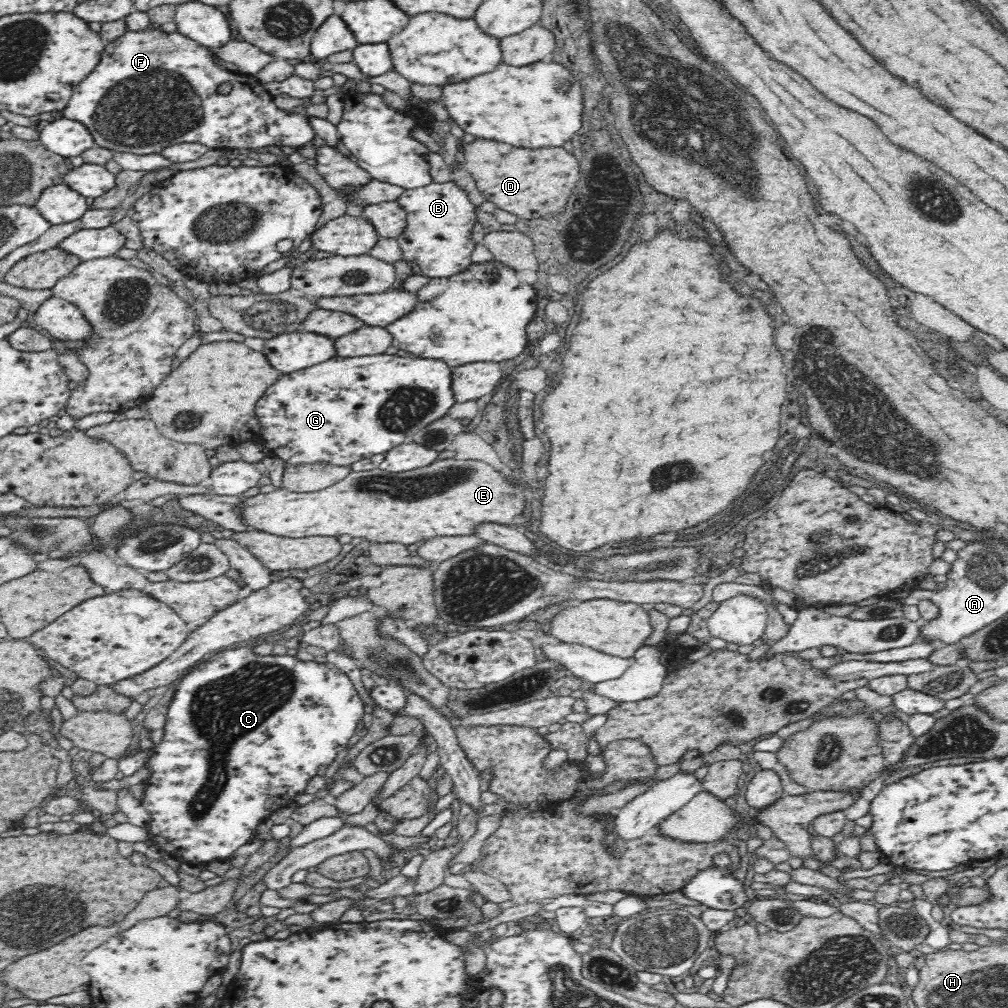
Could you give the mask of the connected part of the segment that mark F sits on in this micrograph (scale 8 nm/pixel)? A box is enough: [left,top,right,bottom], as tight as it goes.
[62,27,316,155]

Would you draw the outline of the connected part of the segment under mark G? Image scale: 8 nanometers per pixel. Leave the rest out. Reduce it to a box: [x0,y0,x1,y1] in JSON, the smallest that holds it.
[256,351,455,467]

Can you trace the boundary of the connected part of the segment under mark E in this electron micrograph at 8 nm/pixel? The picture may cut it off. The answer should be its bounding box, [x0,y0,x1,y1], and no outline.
[237,460,524,547]

